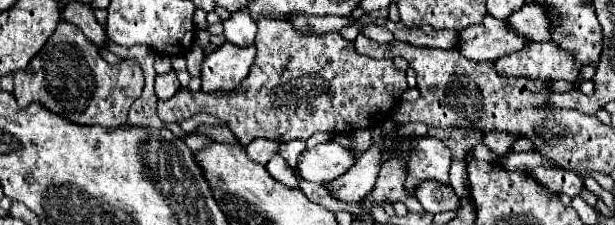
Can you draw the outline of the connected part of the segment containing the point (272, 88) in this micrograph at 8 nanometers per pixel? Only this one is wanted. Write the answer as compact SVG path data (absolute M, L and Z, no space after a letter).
M263 17L257 21L255 47L257 47L257 55L251 65L251 71L245 77L245 81L237 85L237 89L231 89L229 93L205 93L205 91L189 93L187 89L181 89L169 101L157 103L157 115L163 121L171 121L171 123L179 123L197 113L215 115L227 123L231 133L243 145L249 145L257 137L271 139L277 143L287 143L293 139L307 141L317 131L345 135L357 129L373 129L381 125L391 115L401 95L409 89L405 71L397 69L393 65L393 59L371 59L359 55L353 43L345 41L337 31L303 37L283 17Z

